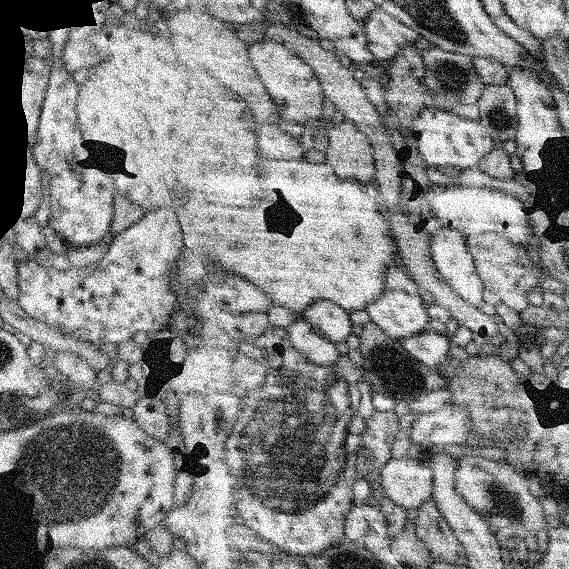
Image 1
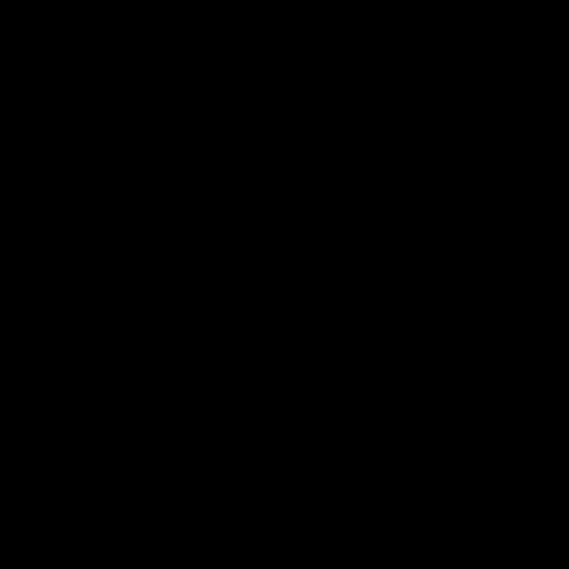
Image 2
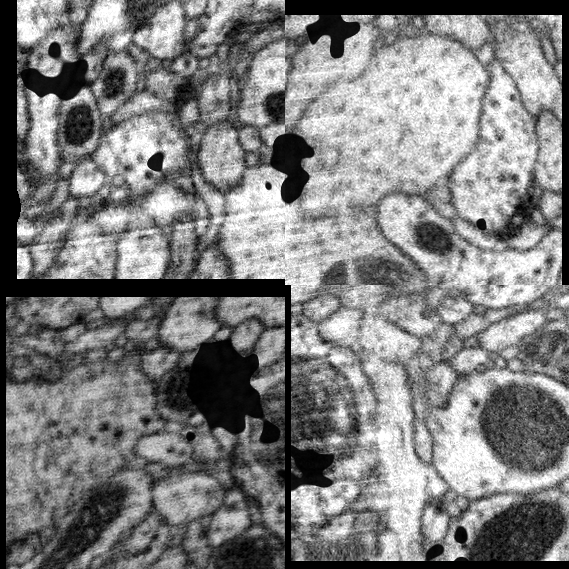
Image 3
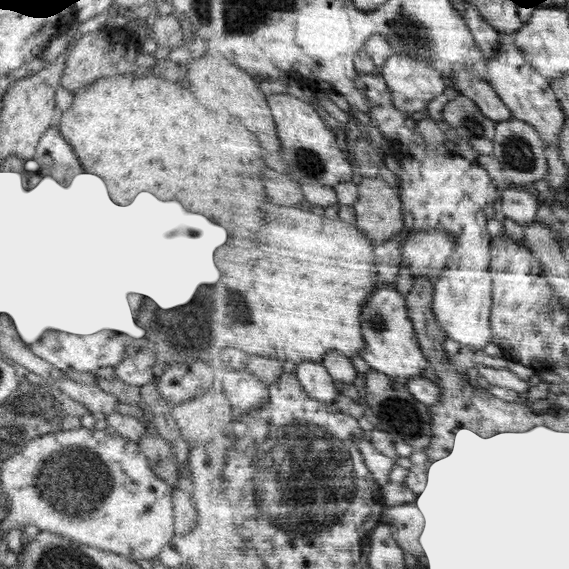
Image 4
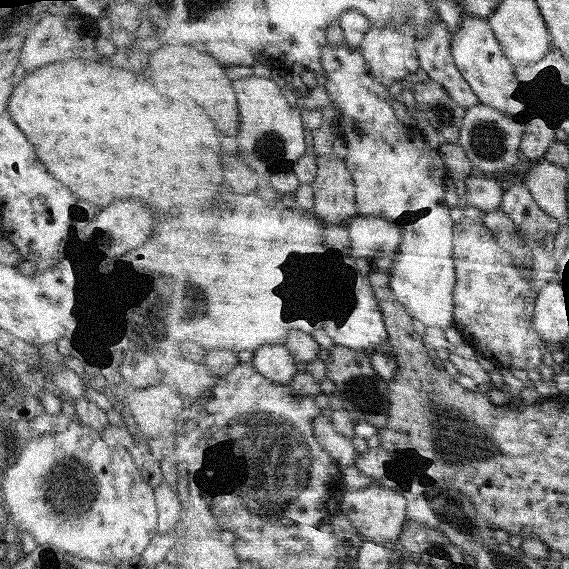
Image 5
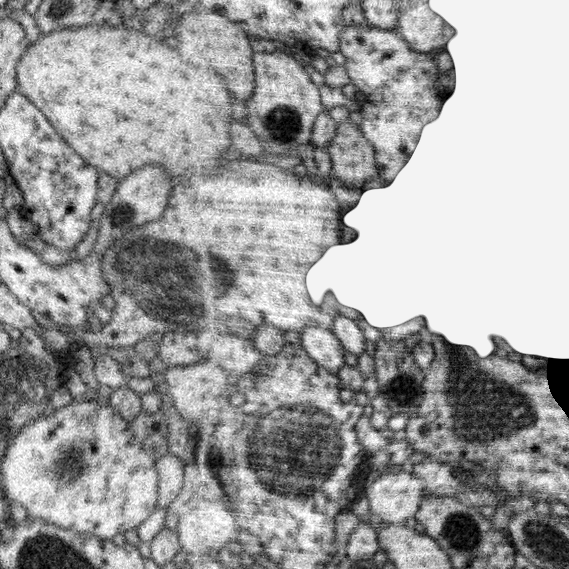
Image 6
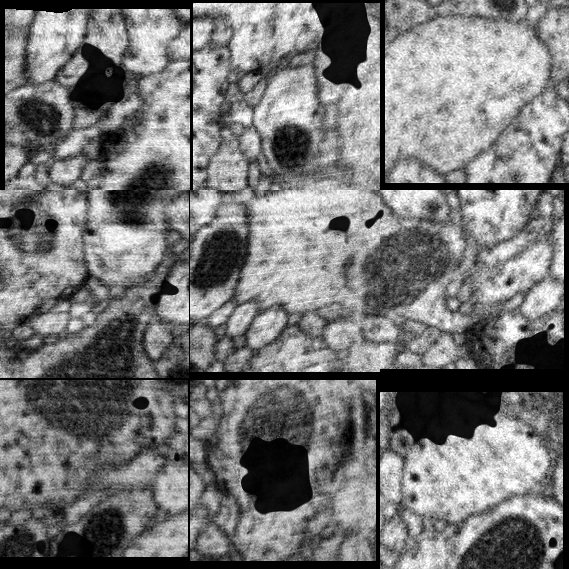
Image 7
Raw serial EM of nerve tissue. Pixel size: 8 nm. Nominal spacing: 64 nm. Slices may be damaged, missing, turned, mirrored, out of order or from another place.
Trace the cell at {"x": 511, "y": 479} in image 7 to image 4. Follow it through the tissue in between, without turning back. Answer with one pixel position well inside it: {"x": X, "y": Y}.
{"x": 92, "y": 487}

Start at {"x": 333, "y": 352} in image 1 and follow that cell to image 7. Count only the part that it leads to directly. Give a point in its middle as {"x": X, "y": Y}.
{"x": 265, "y": 326}

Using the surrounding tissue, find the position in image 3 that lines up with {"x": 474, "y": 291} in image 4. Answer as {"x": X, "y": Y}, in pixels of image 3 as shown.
{"x": 133, "y": 248}

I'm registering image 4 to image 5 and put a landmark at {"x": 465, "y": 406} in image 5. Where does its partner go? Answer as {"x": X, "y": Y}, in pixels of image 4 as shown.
{"x": 506, "y": 418}

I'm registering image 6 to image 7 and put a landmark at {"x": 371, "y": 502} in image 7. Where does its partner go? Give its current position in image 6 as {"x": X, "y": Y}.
{"x": 187, "y": 526}

